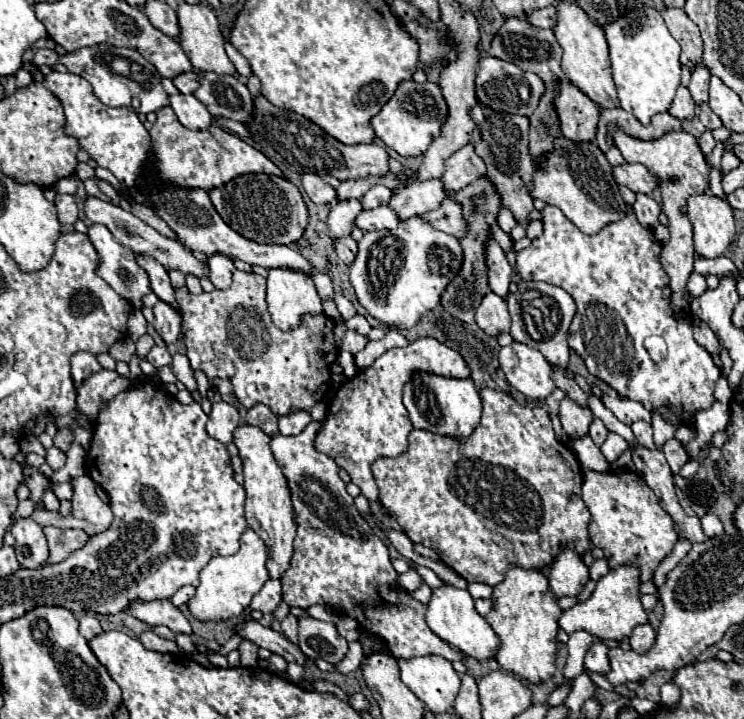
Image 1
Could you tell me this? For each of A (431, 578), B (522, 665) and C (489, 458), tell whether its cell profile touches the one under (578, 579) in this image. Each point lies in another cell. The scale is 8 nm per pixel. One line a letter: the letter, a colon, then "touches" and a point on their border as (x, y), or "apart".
A: apart
B: touches (550, 590)
C: touches (570, 549)

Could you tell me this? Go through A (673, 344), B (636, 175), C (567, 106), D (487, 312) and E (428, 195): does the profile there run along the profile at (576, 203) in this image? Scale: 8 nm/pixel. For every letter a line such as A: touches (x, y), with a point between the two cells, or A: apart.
A: touches (578, 227)
B: touches (613, 177)
C: touches (577, 141)
D: apart
E: apart

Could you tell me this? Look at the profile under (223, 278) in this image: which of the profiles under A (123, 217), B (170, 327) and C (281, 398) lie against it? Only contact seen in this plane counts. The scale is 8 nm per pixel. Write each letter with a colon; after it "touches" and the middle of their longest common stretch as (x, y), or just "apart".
A: touches (209, 268)
B: apart
C: touches (229, 285)

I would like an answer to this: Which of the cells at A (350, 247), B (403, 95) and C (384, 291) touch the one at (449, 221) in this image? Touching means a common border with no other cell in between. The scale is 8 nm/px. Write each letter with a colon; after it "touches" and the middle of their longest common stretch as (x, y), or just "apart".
A: apart
B: apart
C: touches (436, 228)

